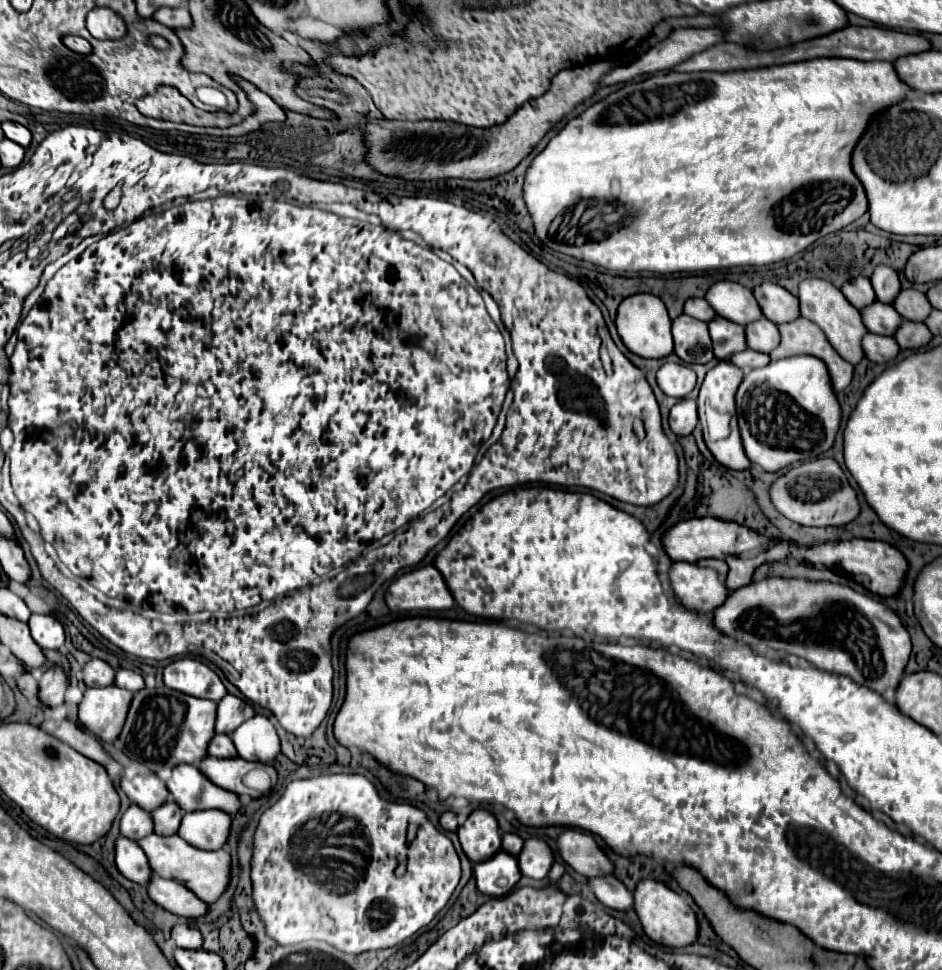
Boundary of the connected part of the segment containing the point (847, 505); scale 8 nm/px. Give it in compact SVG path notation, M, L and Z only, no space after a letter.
M817 458L791 468L771 484L769 496L779 514L801 526L841 526L859 514L857 494L833 458Z

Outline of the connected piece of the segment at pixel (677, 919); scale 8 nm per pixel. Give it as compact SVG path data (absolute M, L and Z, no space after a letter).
M645 878L637 882L633 892L633 910L637 912L645 934L659 944L681 948L695 942L697 938L697 916L691 906L679 894L675 894L671 888L657 880Z

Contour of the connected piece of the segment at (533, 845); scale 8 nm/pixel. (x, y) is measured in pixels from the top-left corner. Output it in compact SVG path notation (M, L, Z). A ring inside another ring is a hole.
M529 838L521 854L517 856L517 862L523 876L533 878L533 880L543 880L553 864L553 852L543 840Z

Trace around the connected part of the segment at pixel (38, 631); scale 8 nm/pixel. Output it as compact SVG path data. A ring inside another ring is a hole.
M31 614L29 628L33 640L45 650L61 650L65 644L63 626L49 614Z

